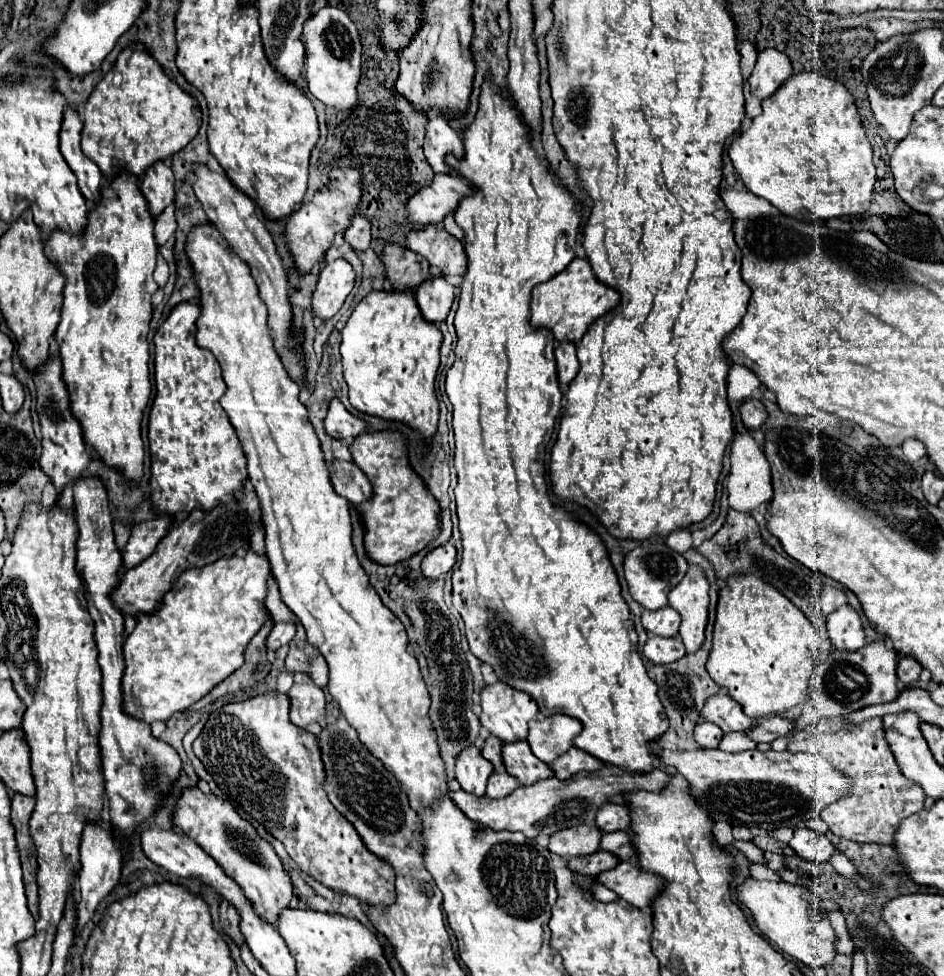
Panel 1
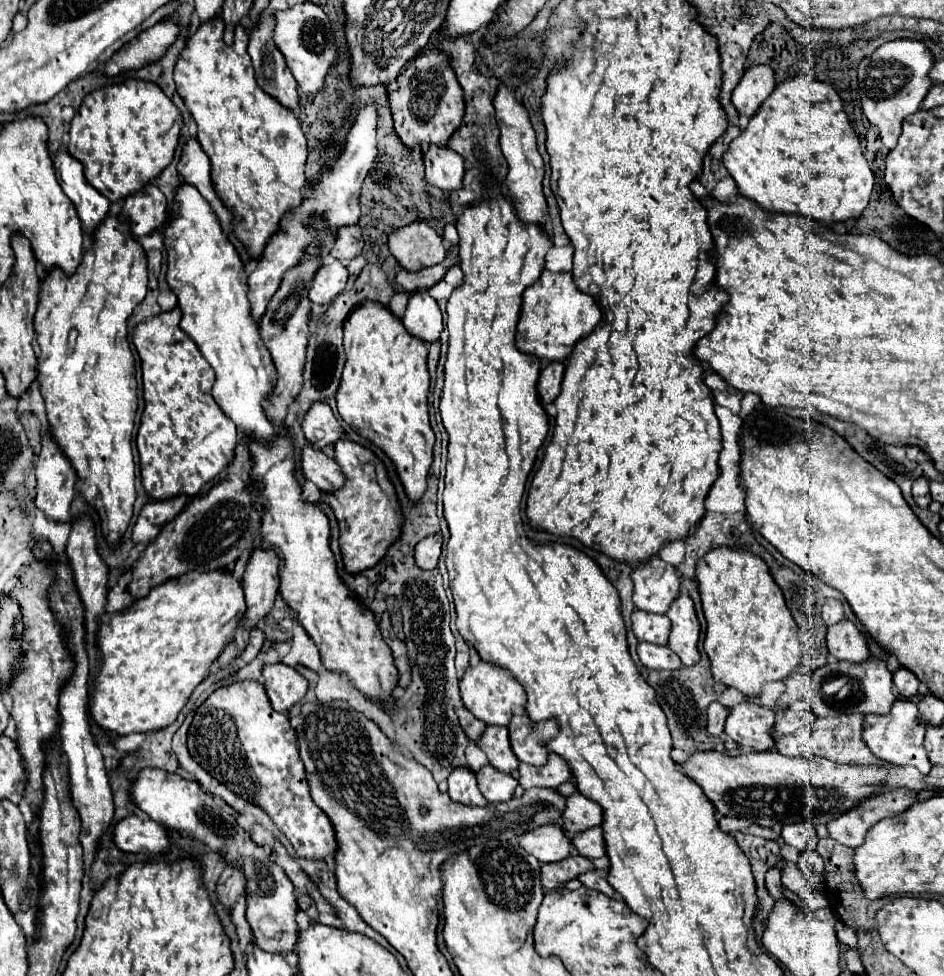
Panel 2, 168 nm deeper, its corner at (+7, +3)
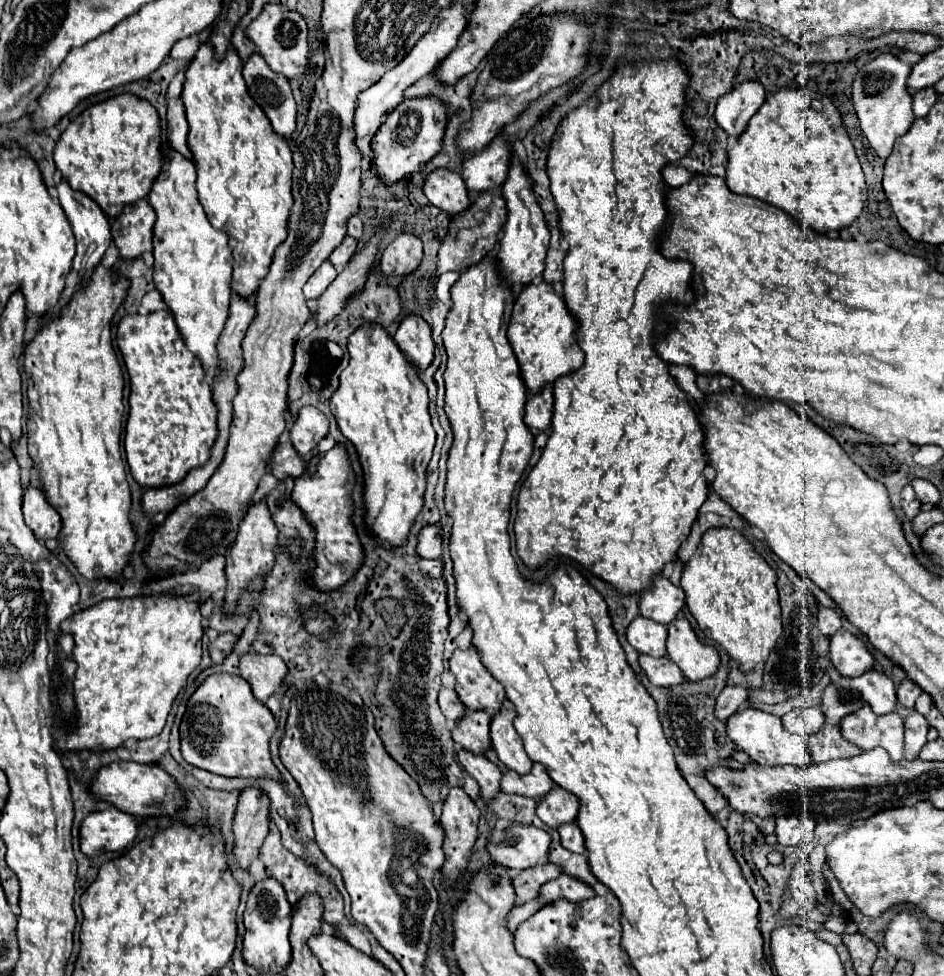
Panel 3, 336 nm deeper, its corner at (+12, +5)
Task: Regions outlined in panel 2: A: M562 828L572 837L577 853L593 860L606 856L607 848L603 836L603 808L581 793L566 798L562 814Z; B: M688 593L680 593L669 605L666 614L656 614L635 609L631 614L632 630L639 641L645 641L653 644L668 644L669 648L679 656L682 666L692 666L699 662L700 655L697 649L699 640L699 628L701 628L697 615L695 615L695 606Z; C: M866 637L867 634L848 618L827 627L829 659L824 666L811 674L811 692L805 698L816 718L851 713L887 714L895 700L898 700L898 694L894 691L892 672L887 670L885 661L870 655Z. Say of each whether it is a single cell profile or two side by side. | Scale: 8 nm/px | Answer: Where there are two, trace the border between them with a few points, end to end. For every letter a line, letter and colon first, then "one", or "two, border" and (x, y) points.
A: two, border (600, 826), (594, 825), (571, 836)
B: two, border (665, 615), (671, 622), (667, 638), (668, 643)
C: two, border (869, 654), (865, 659), (857, 662), (833, 657), (829, 658)

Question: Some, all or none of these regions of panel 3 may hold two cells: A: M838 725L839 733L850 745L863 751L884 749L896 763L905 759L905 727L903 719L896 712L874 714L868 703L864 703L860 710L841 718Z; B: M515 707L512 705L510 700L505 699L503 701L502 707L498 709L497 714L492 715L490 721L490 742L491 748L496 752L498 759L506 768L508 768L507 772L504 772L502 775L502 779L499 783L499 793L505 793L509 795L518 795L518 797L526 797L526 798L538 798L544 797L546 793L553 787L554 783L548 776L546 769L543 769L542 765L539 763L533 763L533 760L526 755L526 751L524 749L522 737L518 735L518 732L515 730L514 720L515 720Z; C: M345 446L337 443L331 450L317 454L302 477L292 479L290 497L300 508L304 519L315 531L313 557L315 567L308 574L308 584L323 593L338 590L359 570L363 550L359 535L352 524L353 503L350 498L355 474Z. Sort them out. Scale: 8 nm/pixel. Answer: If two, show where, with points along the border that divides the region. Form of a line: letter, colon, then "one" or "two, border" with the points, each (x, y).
A: one
B: two, border (533, 763), (530, 769), (522, 774), (508, 769)
C: one

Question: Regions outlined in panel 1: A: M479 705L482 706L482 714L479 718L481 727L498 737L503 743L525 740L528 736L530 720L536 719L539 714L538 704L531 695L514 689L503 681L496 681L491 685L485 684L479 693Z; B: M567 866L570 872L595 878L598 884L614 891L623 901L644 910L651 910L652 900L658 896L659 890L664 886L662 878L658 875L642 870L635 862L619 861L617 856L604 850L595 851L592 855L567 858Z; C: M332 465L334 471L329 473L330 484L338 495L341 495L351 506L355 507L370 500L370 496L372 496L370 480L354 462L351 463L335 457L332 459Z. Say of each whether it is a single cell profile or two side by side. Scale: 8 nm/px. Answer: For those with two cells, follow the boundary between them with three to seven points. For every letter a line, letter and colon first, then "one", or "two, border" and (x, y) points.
A: one
B: two, border (619, 861), (612, 868), (604, 870), (594, 877)
C: one

